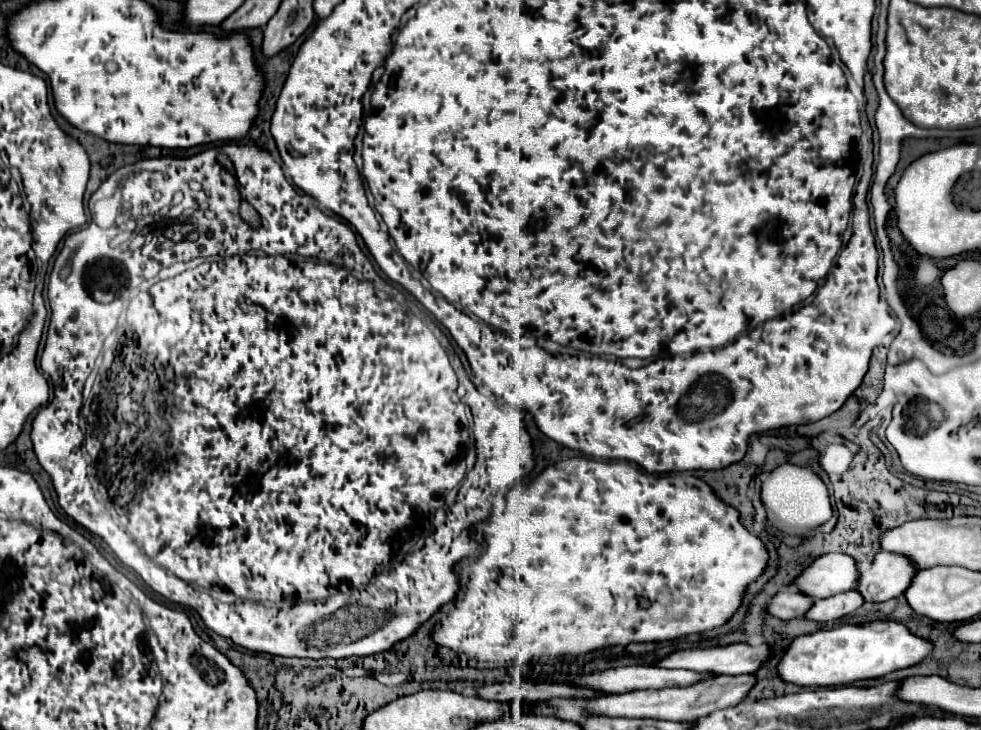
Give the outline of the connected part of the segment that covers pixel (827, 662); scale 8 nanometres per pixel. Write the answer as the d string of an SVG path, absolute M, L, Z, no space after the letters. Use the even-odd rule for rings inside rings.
M875 620L859 626L845 624L833 630L819 630L815 634L801 636L801 640L793 640L777 668L783 680L797 686L843 686L915 666L933 654L933 648L935 646L929 640L911 634L901 622Z

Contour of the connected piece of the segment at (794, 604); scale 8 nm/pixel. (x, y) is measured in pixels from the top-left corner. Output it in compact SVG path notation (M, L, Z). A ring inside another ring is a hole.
M781 588L769 604L769 614L777 616L781 620L803 618L807 614L807 610L811 610L811 604L813 604L811 596L805 596L801 592L793 592L789 588Z

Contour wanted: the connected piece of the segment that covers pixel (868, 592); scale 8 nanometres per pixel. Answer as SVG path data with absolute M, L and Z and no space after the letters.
M879 552L873 560L873 566L861 572L859 592L869 602L885 602L903 596L917 572L919 568L915 568L915 562L907 556Z

